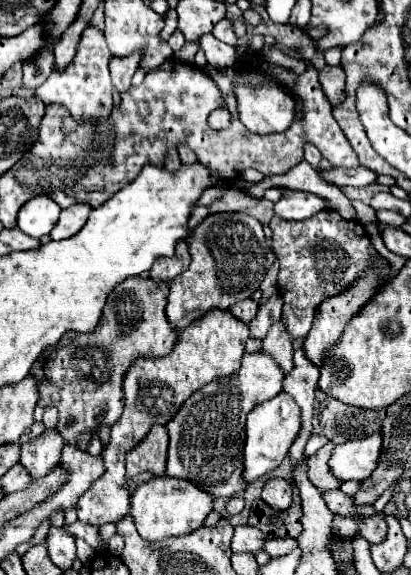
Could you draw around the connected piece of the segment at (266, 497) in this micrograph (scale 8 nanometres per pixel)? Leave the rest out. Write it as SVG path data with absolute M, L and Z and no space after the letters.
M270 478L264 484L262 500L274 510L280 510L280 512L288 510L288 506L292 506L292 486L290 486L290 482L284 480L284 478Z

